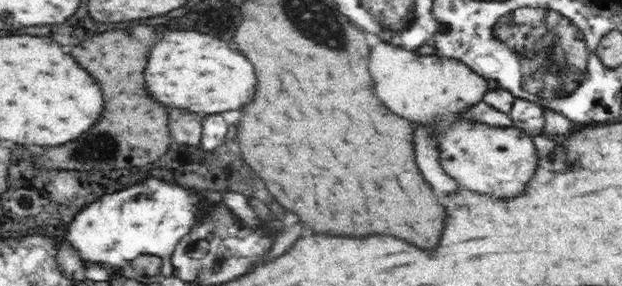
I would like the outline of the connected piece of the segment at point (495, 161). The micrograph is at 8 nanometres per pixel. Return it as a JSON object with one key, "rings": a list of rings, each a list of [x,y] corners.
{"rings":[[[368,34],[368,42],[372,42],[372,76],[380,100],[396,114],[404,114],[404,118],[412,120],[414,125],[425,124],[437,132],[440,164],[444,171],[460,186],[474,192],[500,196],[520,194],[524,182],[532,176],[540,154],[534,148],[531,135],[515,127],[492,129],[459,118],[460,111],[482,101],[489,91],[488,82],[456,60],[418,55],[386,44],[374,34]]]}

